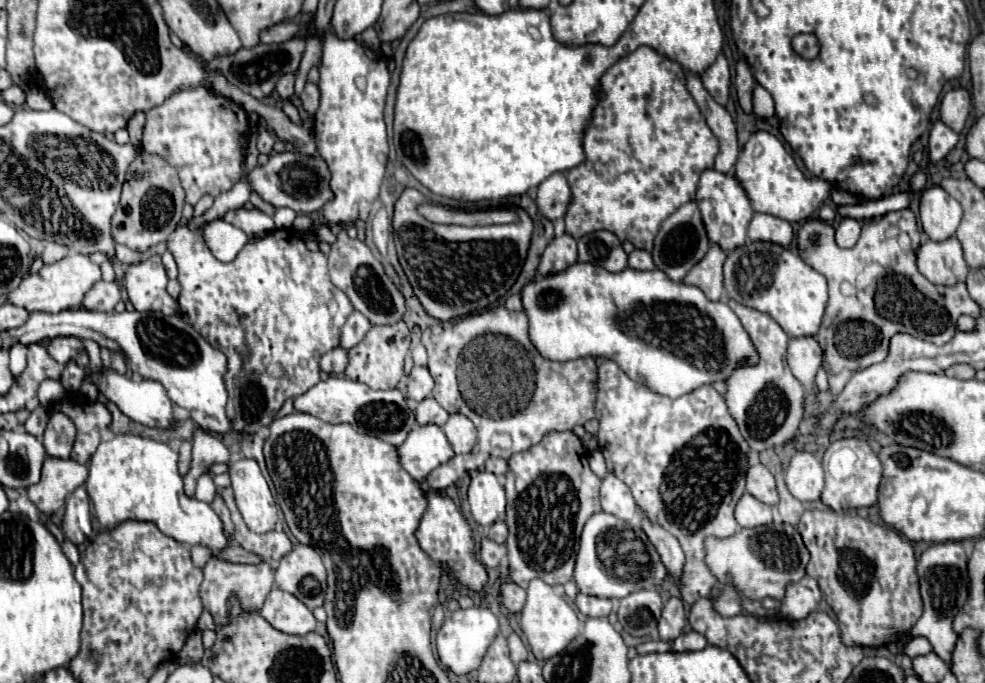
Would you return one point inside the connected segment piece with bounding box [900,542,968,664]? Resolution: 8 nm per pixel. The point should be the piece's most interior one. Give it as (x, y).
(941, 568)

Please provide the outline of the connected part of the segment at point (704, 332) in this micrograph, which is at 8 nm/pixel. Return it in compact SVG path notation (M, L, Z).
M576 262L558 274L528 282L522 288L522 306L528 316L530 340L544 358L574 360L582 356L604 356L620 364L632 380L668 398L678 398L698 386L726 380L740 358L756 364L752 342L726 302L710 302L700 288L670 282L660 270L636 272L634 268L626 268L620 274L612 274L604 272L604 268Z

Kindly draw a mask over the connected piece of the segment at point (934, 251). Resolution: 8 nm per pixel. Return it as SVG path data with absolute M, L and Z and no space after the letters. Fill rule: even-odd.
M948 238L944 242L922 242L916 250L916 264L920 274L934 284L958 284L964 282L968 274L962 248L956 238Z

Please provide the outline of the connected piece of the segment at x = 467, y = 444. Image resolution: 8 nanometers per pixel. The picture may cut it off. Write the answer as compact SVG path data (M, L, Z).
M452 414L448 422L442 426L442 430L456 454L468 454L476 444L476 428L462 414Z

